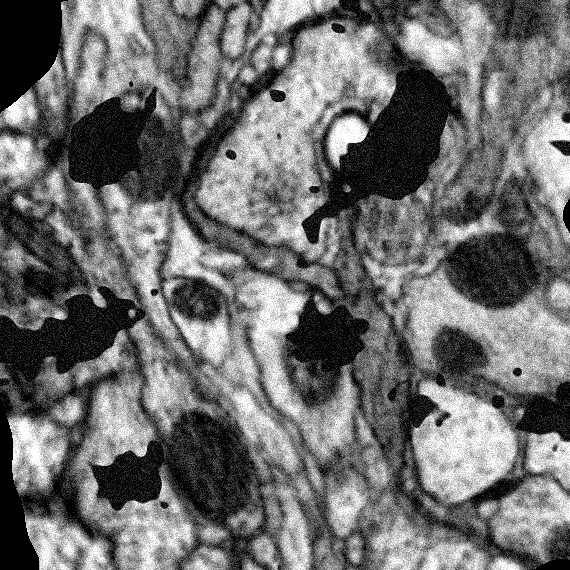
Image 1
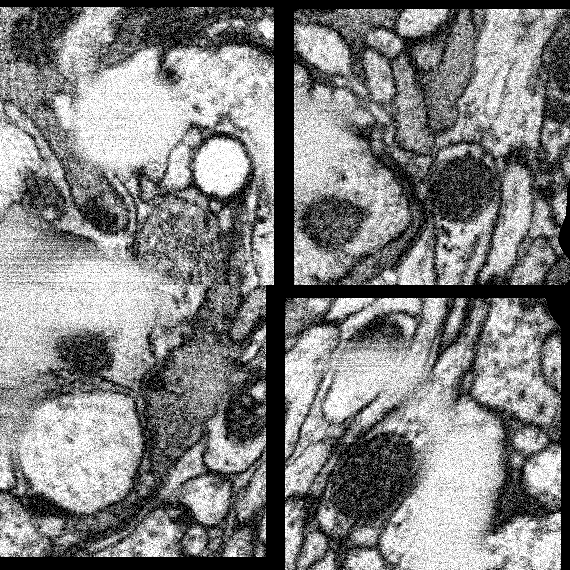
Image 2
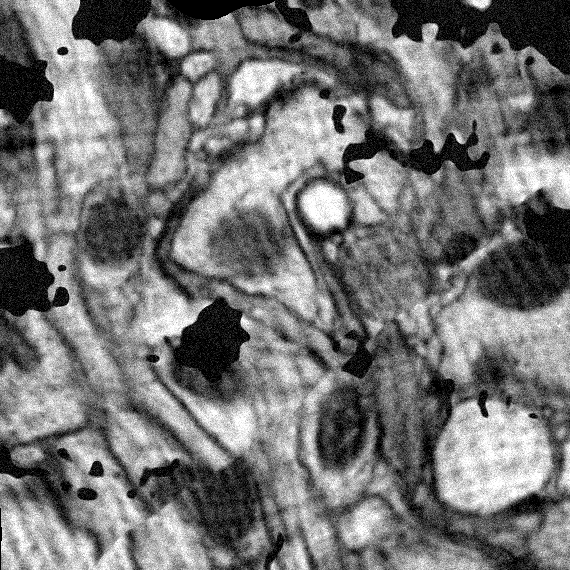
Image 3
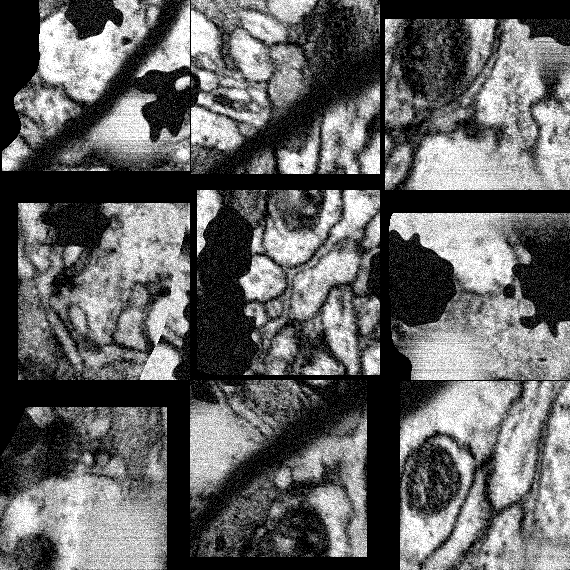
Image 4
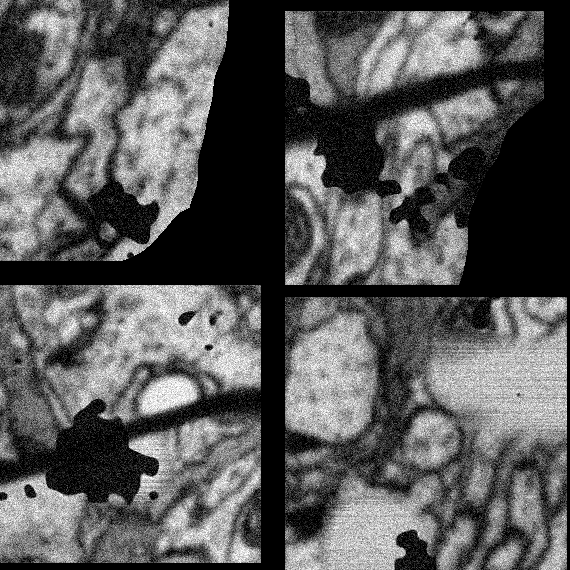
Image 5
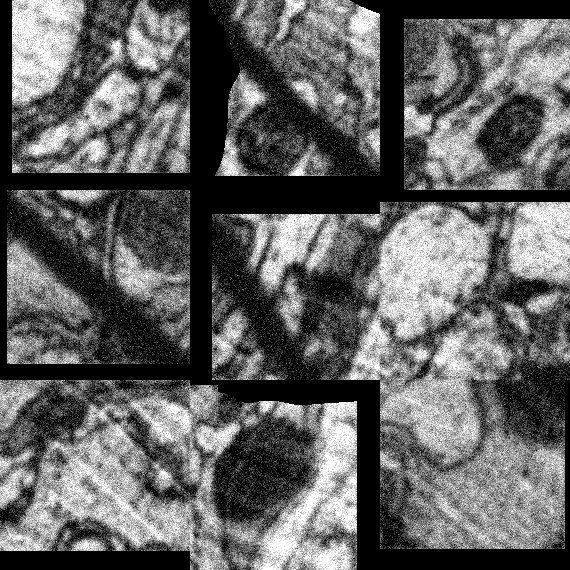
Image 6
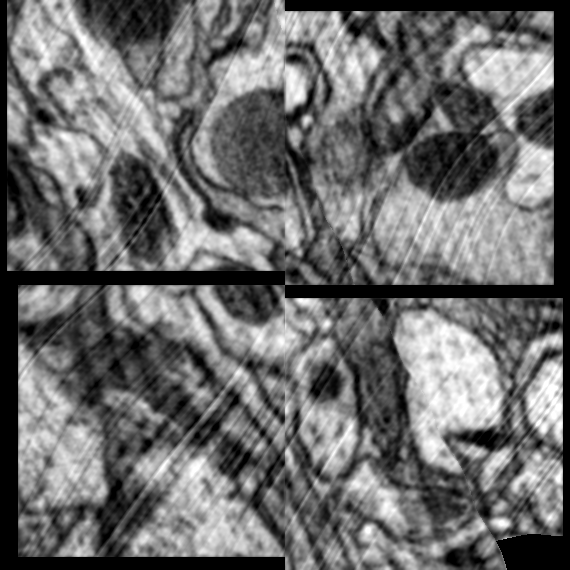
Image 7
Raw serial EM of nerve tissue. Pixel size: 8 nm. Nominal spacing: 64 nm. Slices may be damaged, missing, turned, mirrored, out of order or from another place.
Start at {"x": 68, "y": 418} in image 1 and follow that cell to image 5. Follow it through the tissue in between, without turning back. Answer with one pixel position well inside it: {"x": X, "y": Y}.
{"x": 162, "y": 24}

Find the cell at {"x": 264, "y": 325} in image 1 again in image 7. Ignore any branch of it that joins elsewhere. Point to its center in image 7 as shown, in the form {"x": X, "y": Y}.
{"x": 328, "y": 413}

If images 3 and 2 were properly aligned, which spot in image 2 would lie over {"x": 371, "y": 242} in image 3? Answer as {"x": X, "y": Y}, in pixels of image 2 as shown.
{"x": 182, "y": 210}

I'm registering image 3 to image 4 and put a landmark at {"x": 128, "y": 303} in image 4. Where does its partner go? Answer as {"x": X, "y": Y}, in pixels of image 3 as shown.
{"x": 359, "y": 187}

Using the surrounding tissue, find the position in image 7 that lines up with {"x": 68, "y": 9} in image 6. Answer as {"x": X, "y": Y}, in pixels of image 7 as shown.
{"x": 408, "y": 345}

